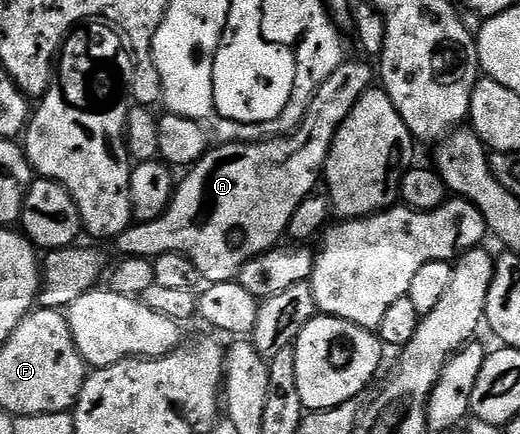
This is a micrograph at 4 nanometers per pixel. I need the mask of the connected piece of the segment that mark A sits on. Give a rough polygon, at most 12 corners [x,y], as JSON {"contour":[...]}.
{"contour":[[345,60],[301,124],[228,142],[178,179],[120,255],[184,254],[229,282],[288,233],[372,89]]}

